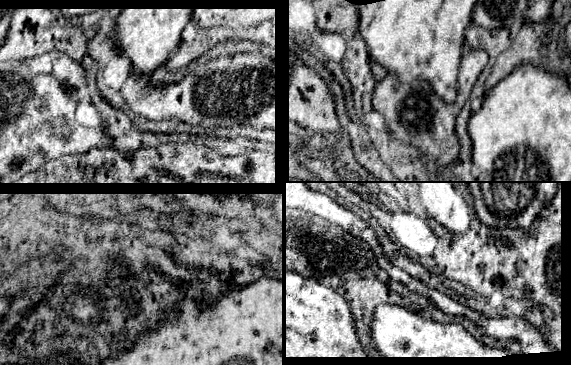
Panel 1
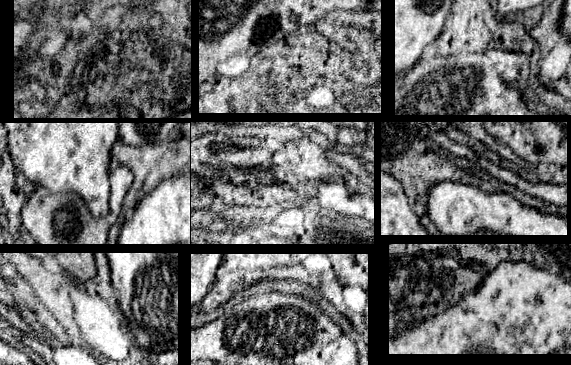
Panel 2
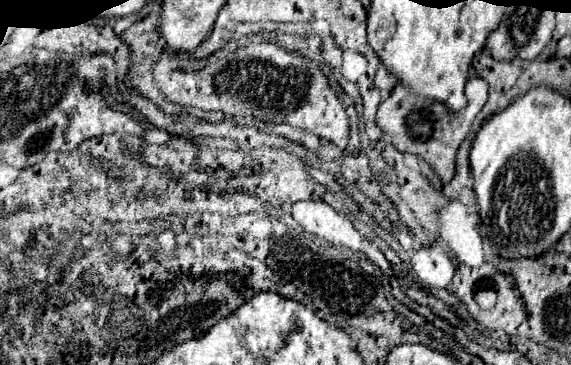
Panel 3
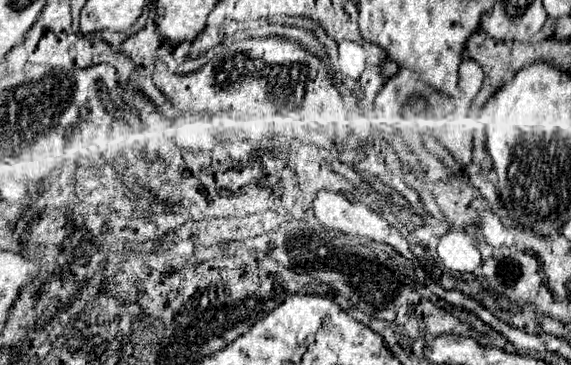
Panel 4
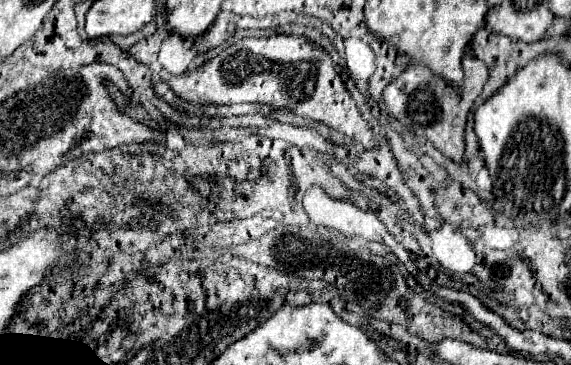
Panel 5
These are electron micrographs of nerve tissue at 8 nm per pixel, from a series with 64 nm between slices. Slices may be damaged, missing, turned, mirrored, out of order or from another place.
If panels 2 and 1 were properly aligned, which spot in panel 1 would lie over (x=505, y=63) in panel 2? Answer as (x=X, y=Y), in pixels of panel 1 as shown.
(x=65, y=75)

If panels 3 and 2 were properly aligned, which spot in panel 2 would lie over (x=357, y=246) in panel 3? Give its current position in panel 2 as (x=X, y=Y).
(x=4, y=354)

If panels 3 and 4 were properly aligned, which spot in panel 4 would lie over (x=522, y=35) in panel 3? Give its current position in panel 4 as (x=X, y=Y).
(x=516, y=18)

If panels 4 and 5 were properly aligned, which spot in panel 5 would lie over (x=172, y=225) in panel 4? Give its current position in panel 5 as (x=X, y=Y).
(x=165, y=226)

